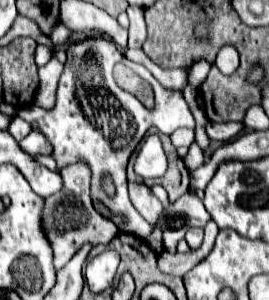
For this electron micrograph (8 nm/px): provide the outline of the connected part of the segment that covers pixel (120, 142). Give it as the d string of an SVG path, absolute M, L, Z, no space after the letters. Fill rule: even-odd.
M86 39L78 45L70 45L66 53L68 53L68 61L64 65L64 73L62 73L60 83L58 83L56 107L46 111L46 109L32 103L32 105L24 105L22 109L18 109L18 115L22 119L26 119L28 123L36 125L36 129L40 129L50 139L50 143L54 147L52 157L56 159L58 169L62 169L70 163L76 163L80 159L86 161L92 169L92 199L100 199L110 211L126 215L126 219L128 219L128 223L124 227L126 233L148 239L152 233L152 225L148 225L148 221L136 211L136 207L132 205L130 195L128 195L128 183L126 183L128 157L136 149L136 145L140 143L144 133L150 129L150 125L156 127L164 135L172 135L180 127L194 129L196 121L188 109L188 103L184 101L182 91L164 89L160 83L156 83L156 79L150 75L148 69L144 69L138 63L128 61L116 49L116 45L112 41L108 41L108 39ZM90 63L96 63L100 67L100 83L82 83L80 69L84 65L90 65ZM116 63L126 63L144 81L148 81L152 85L154 95L156 95L154 109L146 109L132 93L120 89L114 83L112 65L116 65ZM104 175L110 175L114 181L114 187L116 187L114 197L102 193L102 177Z

